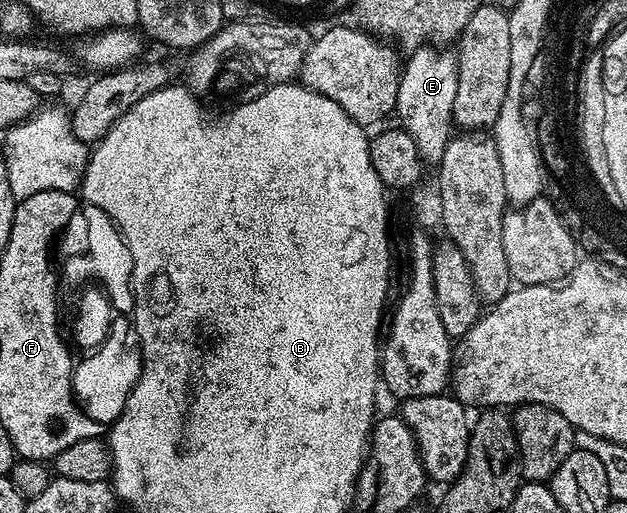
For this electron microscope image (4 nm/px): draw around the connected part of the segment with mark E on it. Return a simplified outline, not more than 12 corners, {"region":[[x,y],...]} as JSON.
{"region":[[424,45],[402,64],[394,114],[424,164],[453,138],[459,60]]}

